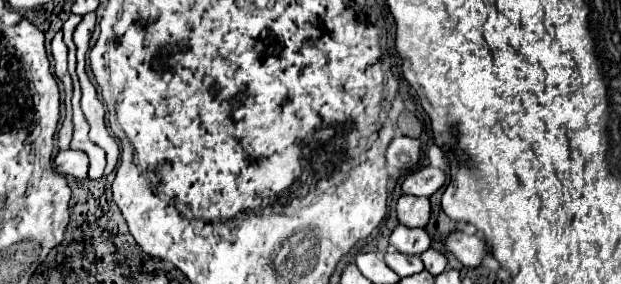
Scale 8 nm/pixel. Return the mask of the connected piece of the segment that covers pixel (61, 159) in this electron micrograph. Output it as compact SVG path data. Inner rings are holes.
M76 149L58 151L58 155L54 157L54 167L62 175L86 179L88 177L88 155L82 151L76 151Z

